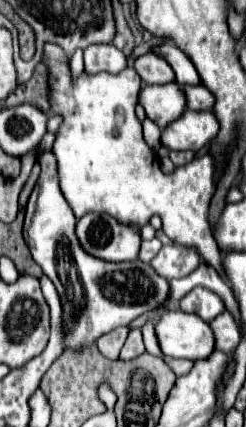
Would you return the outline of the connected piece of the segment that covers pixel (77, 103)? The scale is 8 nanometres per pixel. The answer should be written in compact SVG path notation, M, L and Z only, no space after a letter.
M46 45L44 47L44 63L50 67L50 103L52 111L64 117L64 123L58 129L58 137L54 141L54 155L58 159L58 173L60 173L60 187L74 209L74 215L80 219L86 213L108 213L114 219L122 223L138 223L140 227L148 221L152 215L160 215L162 218L162 230L172 241L188 247L196 247L206 263L210 263L220 275L222 263L220 263L220 249L212 237L210 223L208 223L208 209L210 199L216 191L216 159L212 155L204 155L194 159L192 163L178 167L172 173L164 173L160 169L160 161L156 153L146 145L142 137L142 123L134 113L138 93L142 79L138 77L136 69L128 65L118 75L110 73L98 73L98 75L86 75L82 73L76 81L70 77L70 67L66 65L66 55L58 45Z

